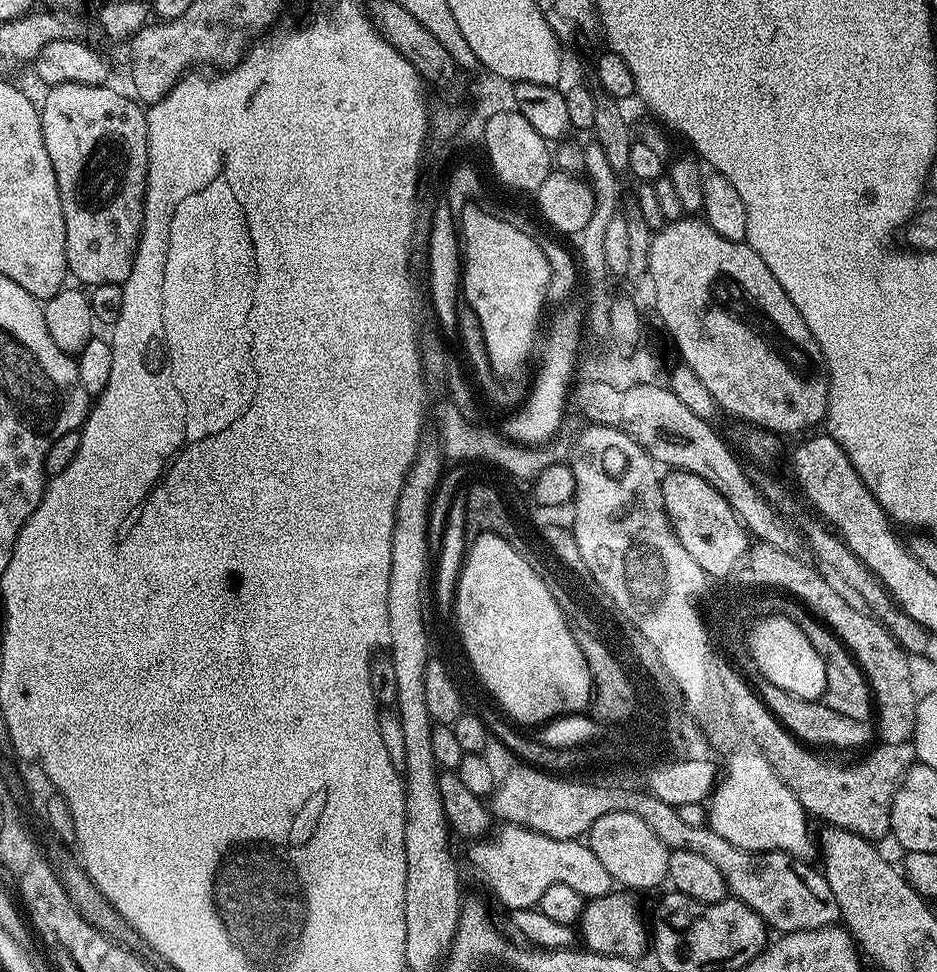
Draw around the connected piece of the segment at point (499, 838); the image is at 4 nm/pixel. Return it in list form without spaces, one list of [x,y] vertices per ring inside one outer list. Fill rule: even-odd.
[[[517,824],[499,825],[500,829],[477,839],[468,852],[468,860],[486,891],[504,907],[536,908],[542,894],[555,884],[565,884],[578,890],[588,900],[613,891],[614,881],[610,870],[598,862],[598,854],[580,840],[559,840],[538,834]]]

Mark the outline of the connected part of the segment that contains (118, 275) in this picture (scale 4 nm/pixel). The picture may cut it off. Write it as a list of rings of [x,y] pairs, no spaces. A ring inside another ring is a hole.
[[[54,84],[47,89],[44,104],[39,105],[42,122],[42,138],[46,142],[46,154],[50,154],[50,166],[56,168],[58,194],[64,200],[64,221],[66,222],[66,254],[70,258],[70,276],[74,281],[89,280],[89,285],[122,282],[134,266],[136,249],[140,241],[140,226],[144,223],[144,191],[148,185],[148,118],[145,109],[131,95],[123,96],[115,92],[112,86],[99,84]]]

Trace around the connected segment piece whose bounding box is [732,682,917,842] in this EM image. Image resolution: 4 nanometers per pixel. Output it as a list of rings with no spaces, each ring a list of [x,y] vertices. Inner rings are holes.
[[[736,684],[736,688],[732,688],[732,707],[736,720],[750,733],[753,745],[764,755],[766,762],[774,766],[778,778],[782,778],[790,794],[798,798],[809,817],[821,816],[825,825],[850,830],[873,842],[880,842],[883,836],[891,833],[892,799],[896,797],[896,789],[905,772],[917,763],[915,743],[880,742],[861,764],[827,764],[815,756],[817,753],[809,745],[800,743],[777,722],[772,711],[753,692],[751,684]]]

